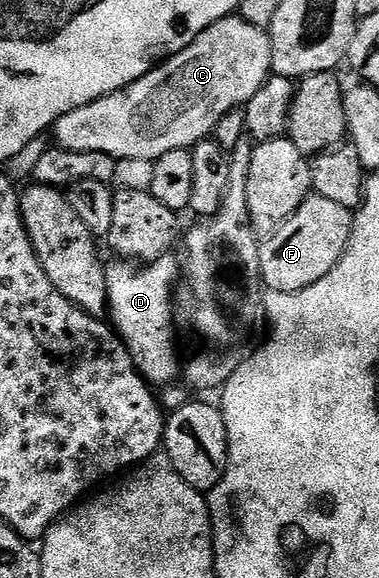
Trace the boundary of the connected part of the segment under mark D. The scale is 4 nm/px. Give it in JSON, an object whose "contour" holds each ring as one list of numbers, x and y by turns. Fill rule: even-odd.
{"contour":[[166,256,155,260,154,262,142,265,138,268,136,265,130,264,124,260,114,261,114,266,111,264,105,266,105,283,107,284,107,296,109,301,107,303,108,313,111,315,113,313,113,319,111,319,112,325,115,327,116,333,119,335,122,342,125,343,127,349,129,349,129,355,133,357,133,365,137,368,137,373,145,379,146,383,150,387,158,388,157,386,165,386,168,382,178,381,179,378,179,362,177,366,177,342,173,339,173,318,175,322,175,289,173,290,173,285,179,282,179,262,173,259,173,256]]}

